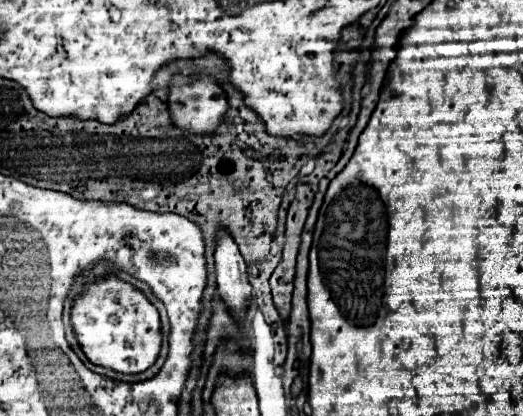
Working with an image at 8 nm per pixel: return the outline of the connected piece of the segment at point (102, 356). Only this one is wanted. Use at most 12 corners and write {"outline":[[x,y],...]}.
{"outline":[[113,274],[83,284],[71,328],[89,362],[145,372],[157,308]]}

